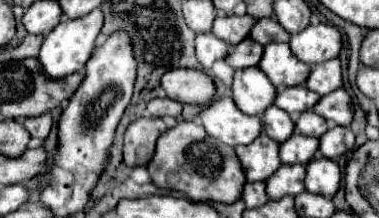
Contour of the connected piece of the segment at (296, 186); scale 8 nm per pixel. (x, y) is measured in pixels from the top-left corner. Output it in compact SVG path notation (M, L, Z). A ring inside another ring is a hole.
M281 166L269 180L267 180L267 194L271 200L279 200L283 196L297 196L305 192L303 186L305 166Z

